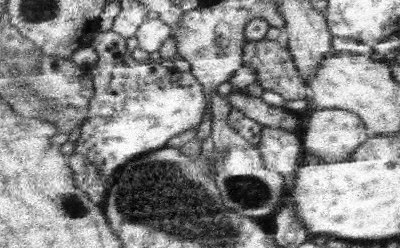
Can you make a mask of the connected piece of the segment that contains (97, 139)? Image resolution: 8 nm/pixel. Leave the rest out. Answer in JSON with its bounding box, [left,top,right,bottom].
[75,31,208,186]

